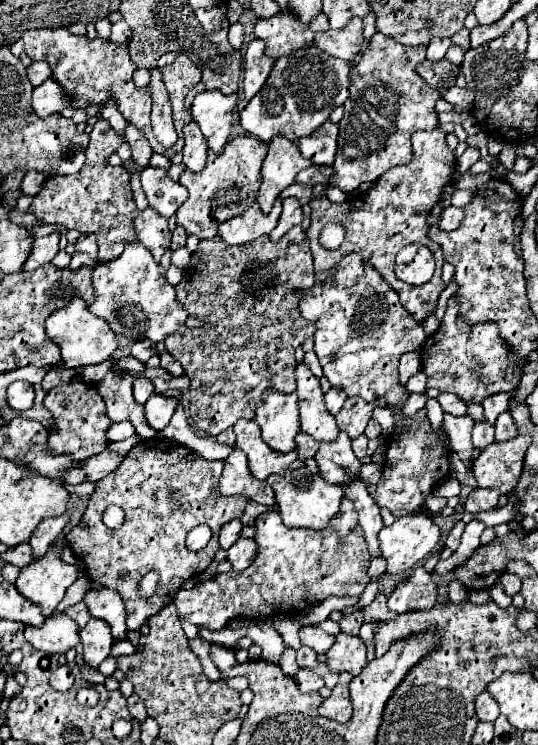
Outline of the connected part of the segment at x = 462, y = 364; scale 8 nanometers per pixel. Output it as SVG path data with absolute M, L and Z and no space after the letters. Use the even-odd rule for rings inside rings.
M454 300L448 302L442 334L432 334L426 344L428 348L422 348L422 372L428 376L426 388L458 394L464 402L482 402L490 394L514 390L520 382L522 370L508 358L508 346L498 336L498 326L492 322L466 324Z

